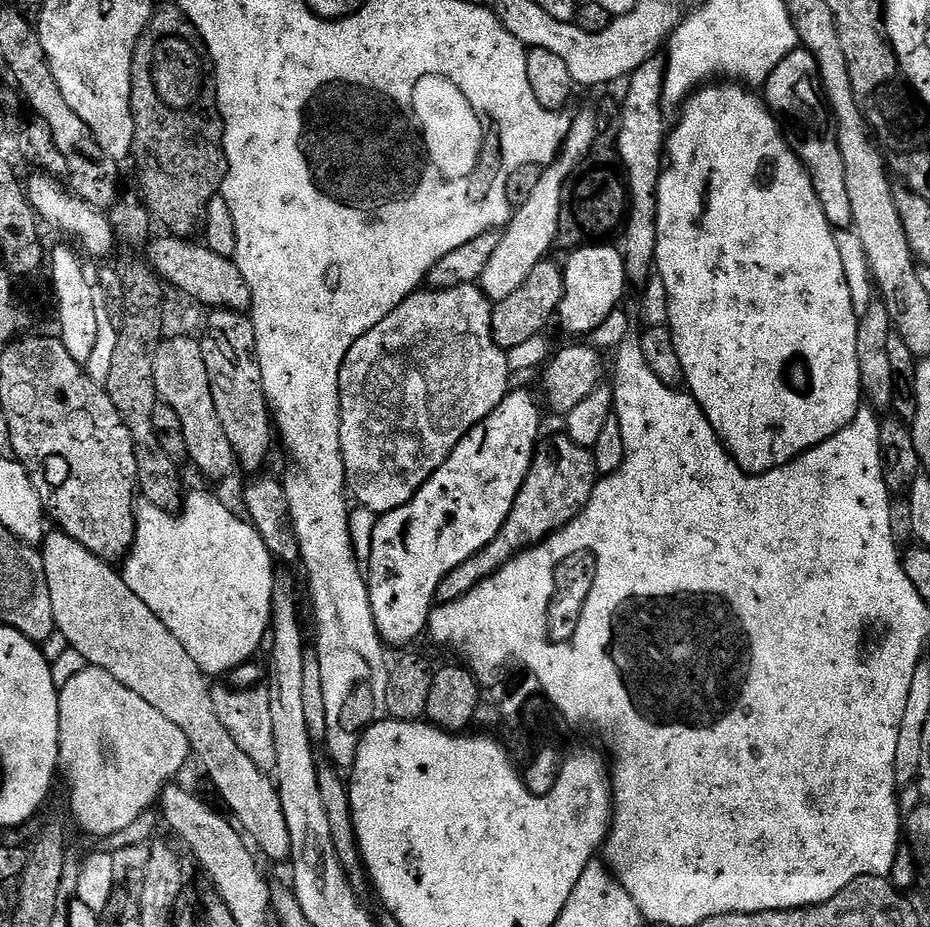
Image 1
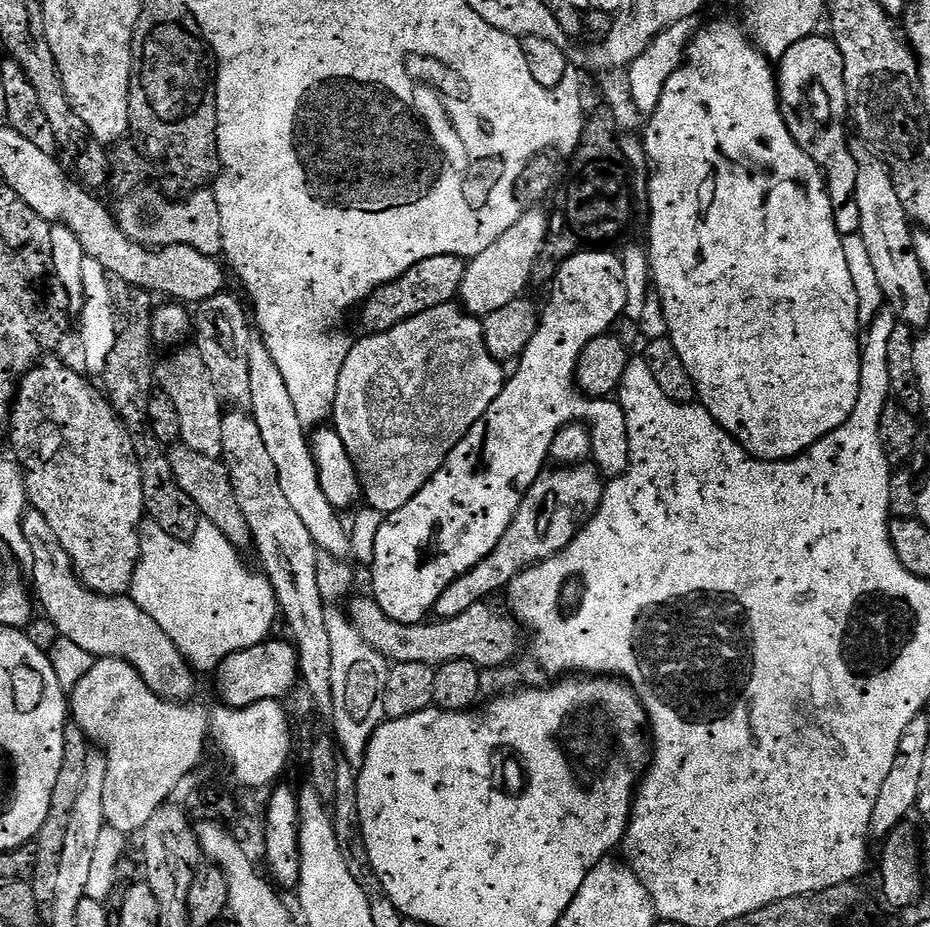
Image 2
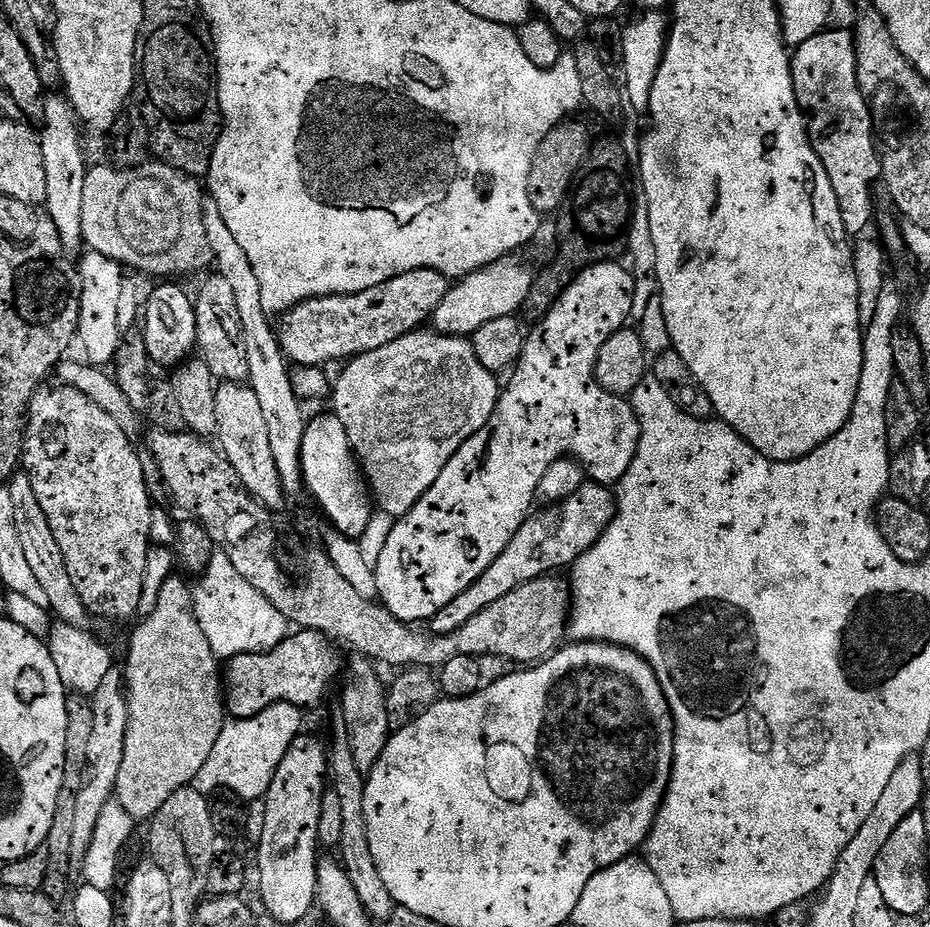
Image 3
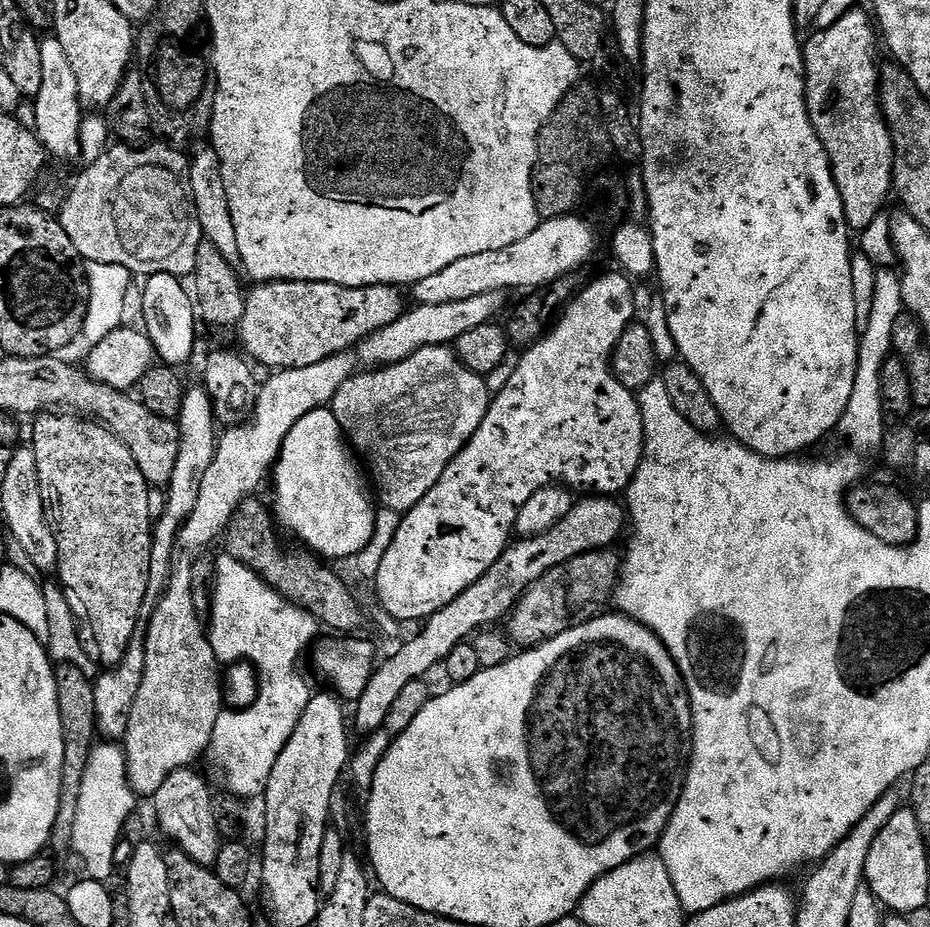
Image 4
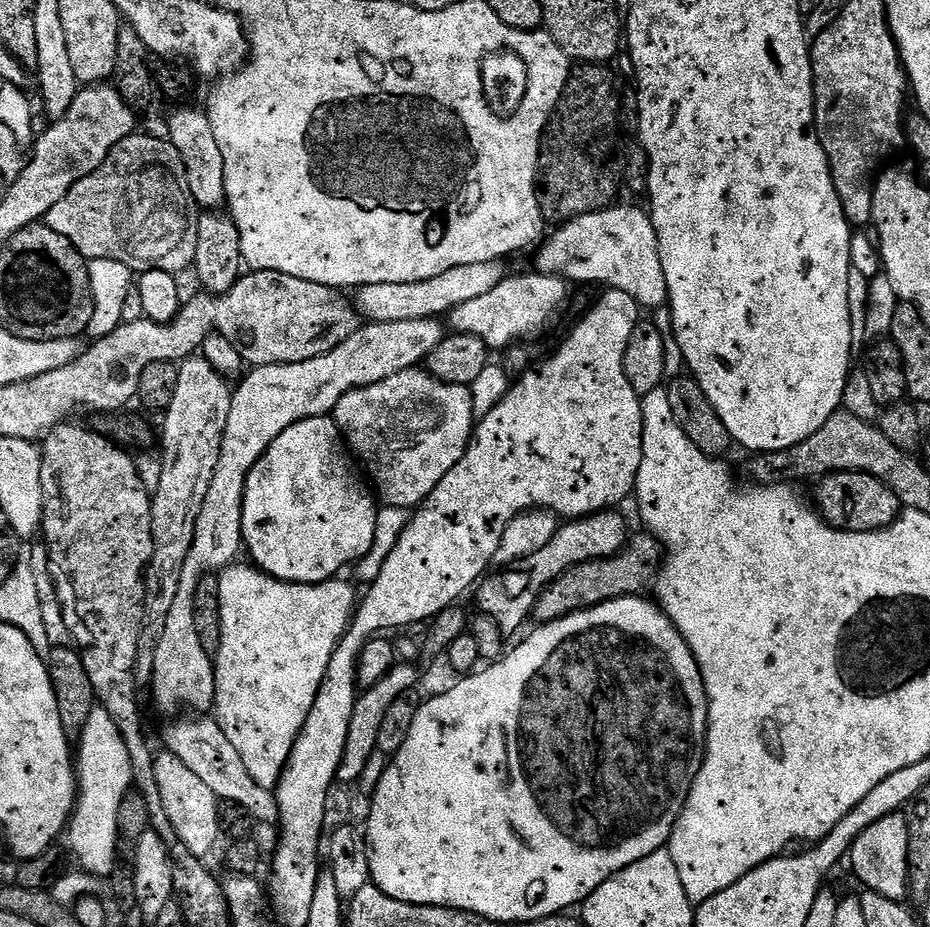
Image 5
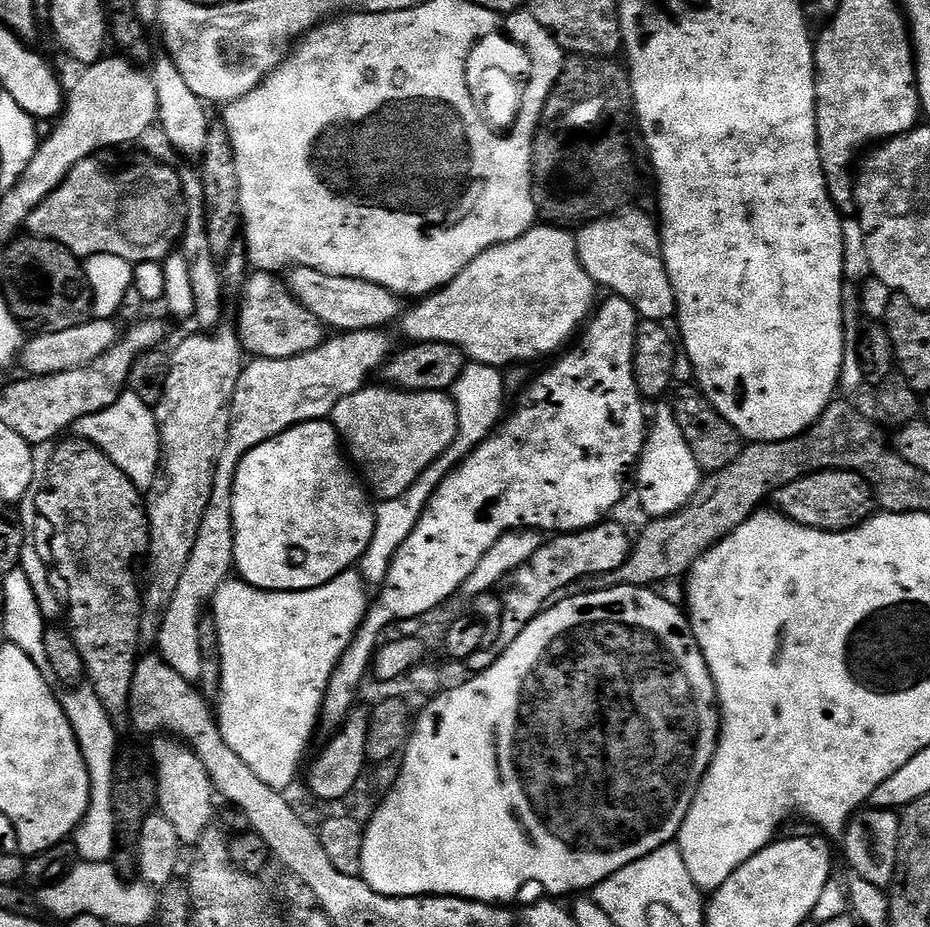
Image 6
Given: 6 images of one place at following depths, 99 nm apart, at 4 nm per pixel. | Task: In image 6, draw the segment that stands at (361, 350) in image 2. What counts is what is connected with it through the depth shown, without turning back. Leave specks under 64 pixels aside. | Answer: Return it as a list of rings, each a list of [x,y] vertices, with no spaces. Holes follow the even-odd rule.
[[[365,386],[360,391],[342,398],[342,402],[334,406],[330,419],[351,463],[362,473],[367,491],[377,501],[396,500],[406,494],[406,490],[414,486],[417,478],[456,441],[460,415],[448,392],[401,392],[389,390],[384,386],[372,387]]]

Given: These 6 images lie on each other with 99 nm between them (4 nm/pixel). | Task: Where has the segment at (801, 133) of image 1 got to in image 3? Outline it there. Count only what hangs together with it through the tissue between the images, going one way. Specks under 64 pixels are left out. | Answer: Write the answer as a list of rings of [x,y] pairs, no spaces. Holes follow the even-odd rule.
[[[847,28],[820,32],[799,44],[791,58],[796,101],[808,125],[810,142],[830,178],[830,186],[834,186],[834,198],[838,198],[844,229],[849,234],[867,233],[864,231],[868,223],[874,220],[872,187],[882,176],[881,155],[872,131],[872,115],[858,86],[853,33]]]

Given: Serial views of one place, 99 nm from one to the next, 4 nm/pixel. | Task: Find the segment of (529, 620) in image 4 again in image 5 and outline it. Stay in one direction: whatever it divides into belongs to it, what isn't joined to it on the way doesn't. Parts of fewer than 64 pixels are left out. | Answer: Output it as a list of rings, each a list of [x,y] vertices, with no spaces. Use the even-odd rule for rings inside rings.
[[[647,531],[629,539],[624,551],[617,556],[608,556],[604,560],[591,560],[585,564],[574,566],[566,570],[553,584],[544,589],[536,603],[535,619],[540,624],[549,624],[569,616],[571,612],[578,612],[582,608],[593,608],[602,602],[610,602],[614,598],[623,596],[638,596],[644,587],[655,581],[662,563],[662,549],[655,536]]]

